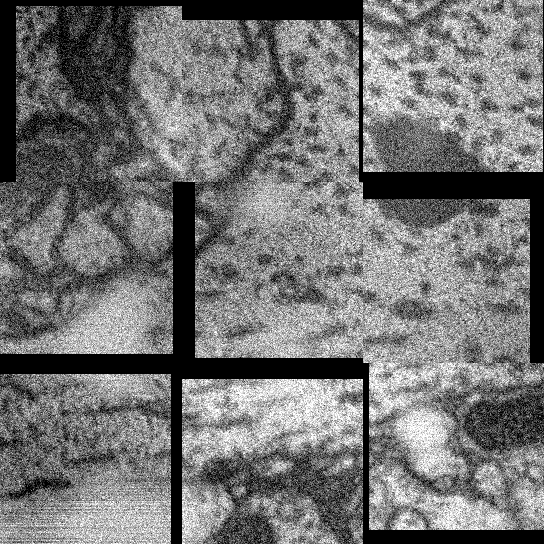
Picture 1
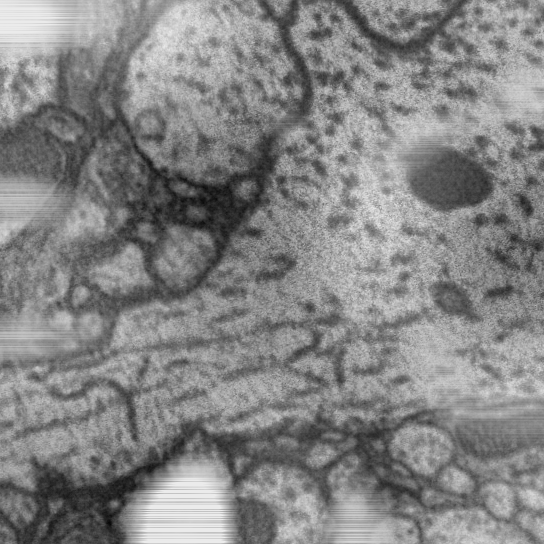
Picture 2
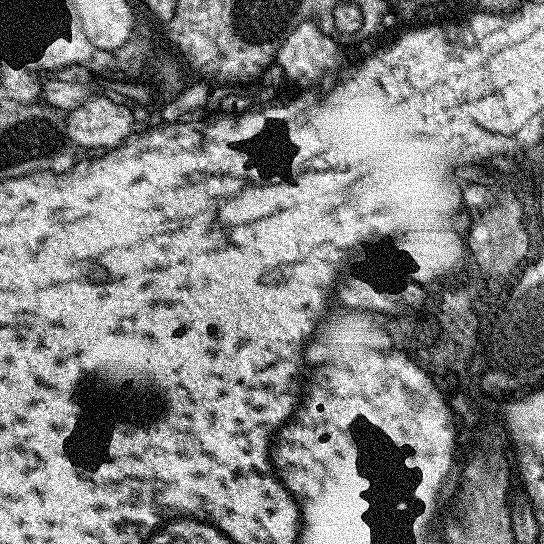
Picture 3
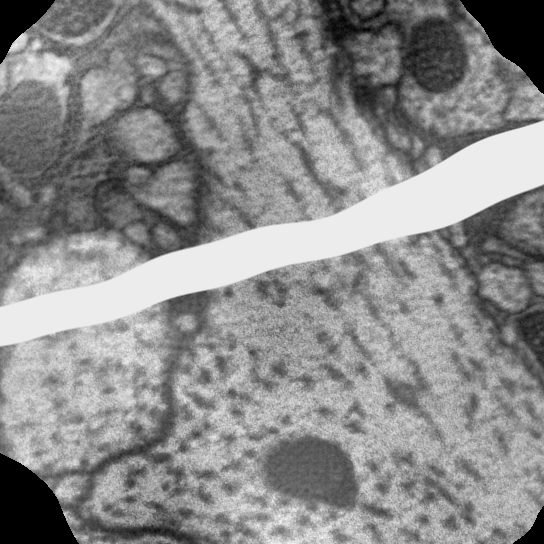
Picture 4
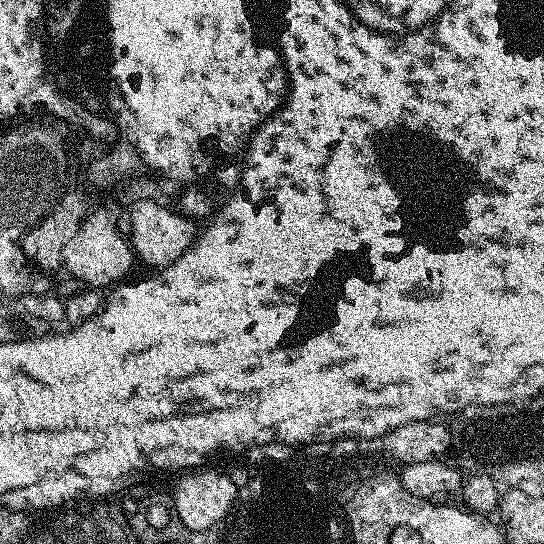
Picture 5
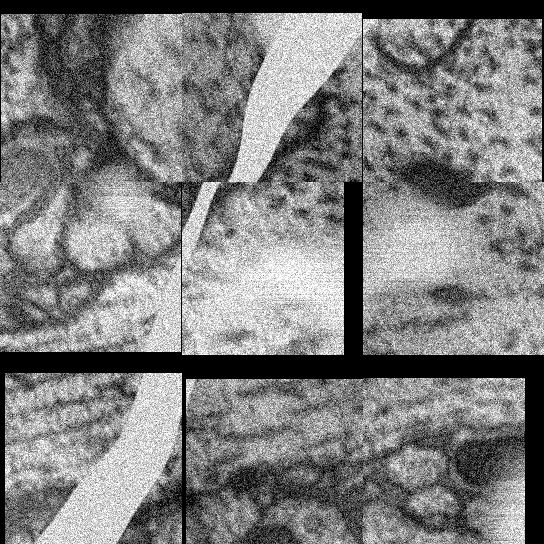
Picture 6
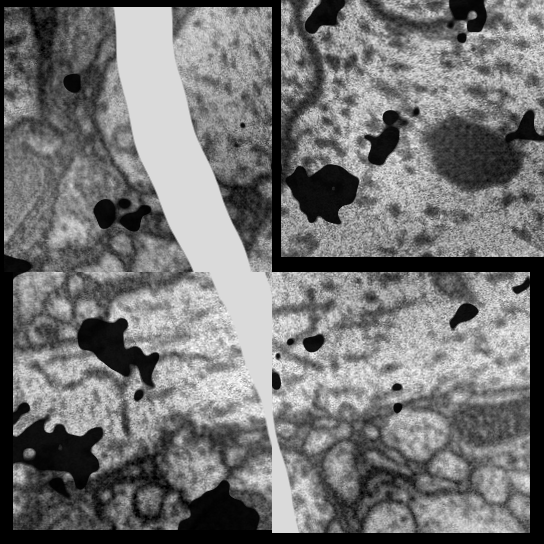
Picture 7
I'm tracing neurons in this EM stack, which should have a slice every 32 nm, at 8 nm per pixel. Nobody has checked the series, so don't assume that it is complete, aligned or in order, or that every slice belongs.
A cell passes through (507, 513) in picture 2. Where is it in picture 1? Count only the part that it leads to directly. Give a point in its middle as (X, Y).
(489, 480)

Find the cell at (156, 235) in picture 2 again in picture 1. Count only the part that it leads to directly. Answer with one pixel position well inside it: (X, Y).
(119, 218)

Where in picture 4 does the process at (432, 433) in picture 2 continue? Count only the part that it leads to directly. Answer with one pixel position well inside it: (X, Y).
(504, 285)

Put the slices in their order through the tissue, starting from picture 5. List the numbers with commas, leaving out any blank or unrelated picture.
5, 1, 6, 4, 3, 7, 2

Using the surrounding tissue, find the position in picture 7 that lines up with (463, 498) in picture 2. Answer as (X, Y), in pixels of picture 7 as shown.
(458, 484)

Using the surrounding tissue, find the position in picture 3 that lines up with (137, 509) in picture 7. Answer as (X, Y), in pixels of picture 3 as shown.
(358, 11)

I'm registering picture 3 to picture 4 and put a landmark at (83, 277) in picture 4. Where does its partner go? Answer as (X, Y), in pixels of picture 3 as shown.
(398, 406)

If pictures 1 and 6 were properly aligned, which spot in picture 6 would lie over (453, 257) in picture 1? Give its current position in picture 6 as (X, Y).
(481, 239)

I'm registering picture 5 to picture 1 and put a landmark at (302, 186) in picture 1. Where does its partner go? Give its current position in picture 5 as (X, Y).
(289, 191)

